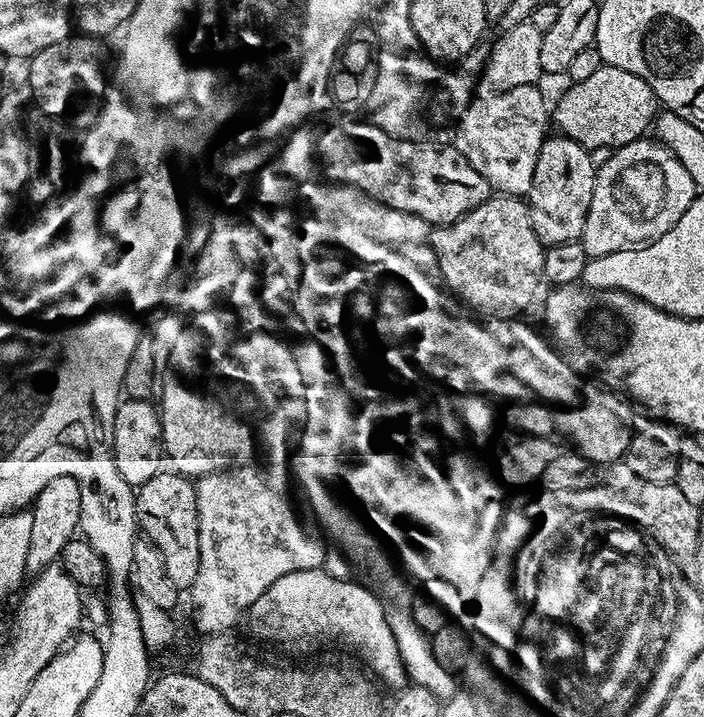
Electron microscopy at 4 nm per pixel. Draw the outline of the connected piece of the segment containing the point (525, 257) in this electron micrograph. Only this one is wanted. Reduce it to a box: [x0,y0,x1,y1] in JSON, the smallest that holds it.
[430,194,544,318]

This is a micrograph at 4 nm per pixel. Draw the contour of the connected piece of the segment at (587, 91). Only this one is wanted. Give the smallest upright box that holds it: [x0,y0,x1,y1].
[554,63,658,150]

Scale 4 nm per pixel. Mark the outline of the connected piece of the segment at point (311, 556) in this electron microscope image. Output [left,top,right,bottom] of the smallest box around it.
[190,466,325,637]

